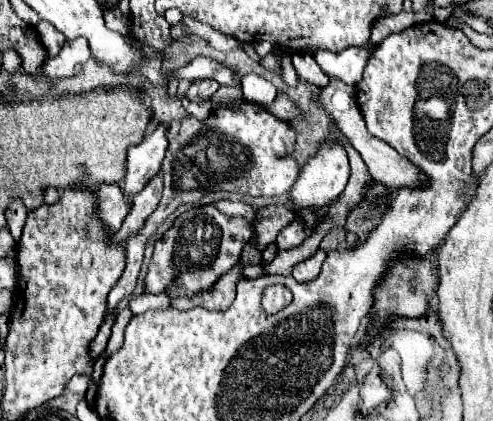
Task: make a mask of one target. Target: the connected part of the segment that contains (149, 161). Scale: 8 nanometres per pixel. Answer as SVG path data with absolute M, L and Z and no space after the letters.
M156 126L144 140L132 148L128 148L128 160L126 160L126 174L120 182L122 194L130 200L134 194L138 194L146 180L154 178L160 172L160 164L164 160L168 140L166 140L166 128Z

